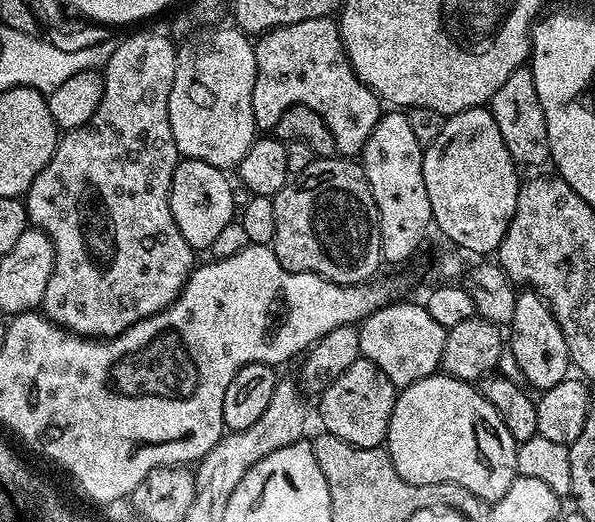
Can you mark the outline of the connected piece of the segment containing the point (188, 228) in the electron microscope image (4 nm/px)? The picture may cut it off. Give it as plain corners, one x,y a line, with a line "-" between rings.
180,158
171,182
171,208
173,221
177,221
177,229
181,229
181,237
185,237
192,249
209,249
221,229
236,218
237,203
231,192
231,183
222,170
205,161

